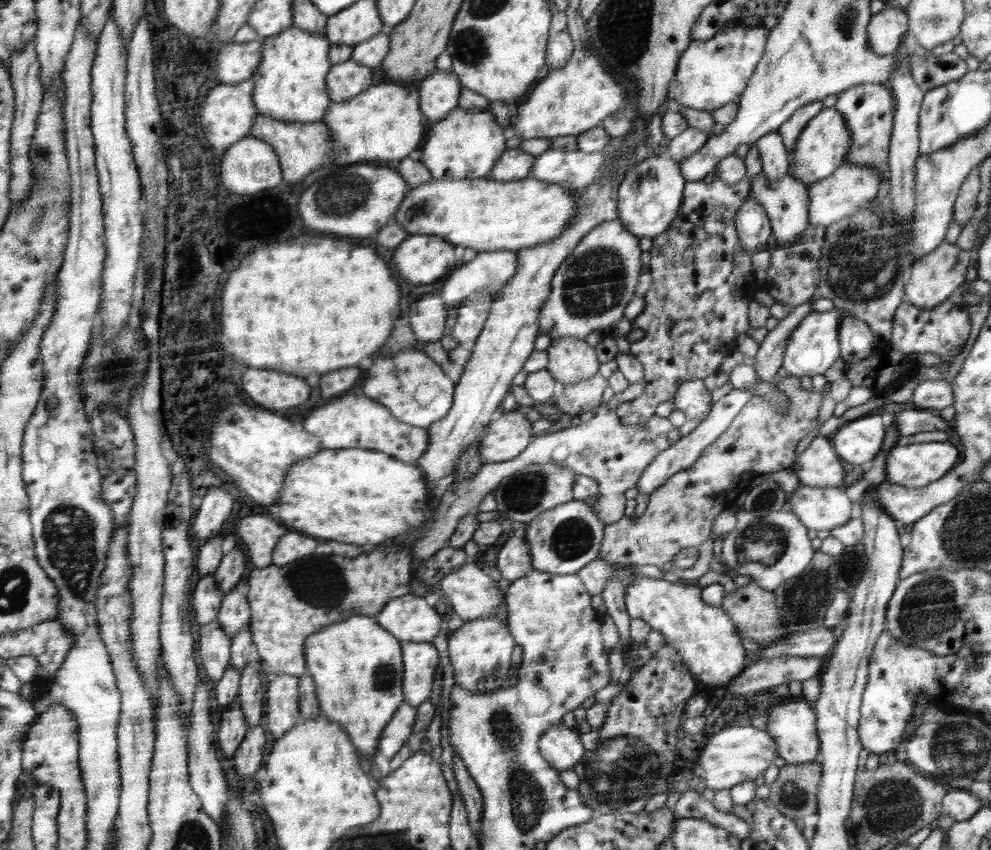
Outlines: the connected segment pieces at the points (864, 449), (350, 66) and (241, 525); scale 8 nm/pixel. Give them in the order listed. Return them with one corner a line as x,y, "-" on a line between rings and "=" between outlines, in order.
880,414
864,415
847,422
832,435
832,445
839,458
860,466
874,459
884,448
885,434
=
350,58
332,66
326,89
332,102
344,102
364,93
368,84
372,86
372,70
=
256,514
246,516
238,522
235,537
243,544
254,568
261,569
273,564
272,556
278,542
290,532
285,525
278,526
274,520
267,516

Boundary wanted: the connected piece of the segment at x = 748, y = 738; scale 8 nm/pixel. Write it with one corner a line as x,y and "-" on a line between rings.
724,722
720,726
722,728
707,740
692,770
696,778
704,780
706,788
714,791
732,789
738,783
754,781
758,776
764,776
769,766
780,756
778,744
769,732
757,730
751,725
735,726

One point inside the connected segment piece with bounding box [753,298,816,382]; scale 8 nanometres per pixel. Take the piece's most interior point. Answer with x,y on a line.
770,354

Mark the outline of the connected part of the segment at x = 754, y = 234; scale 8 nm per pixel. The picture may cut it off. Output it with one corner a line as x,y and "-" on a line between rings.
751,192
738,209
736,226
737,235
740,236
741,243
745,244
745,250
749,254
764,250
768,238
772,236
766,210
755,201

